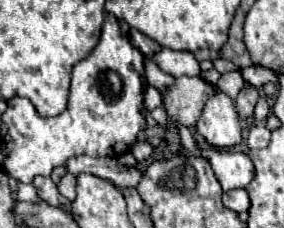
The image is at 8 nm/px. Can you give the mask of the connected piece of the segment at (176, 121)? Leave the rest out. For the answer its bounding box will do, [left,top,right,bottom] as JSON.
[162,77,216,153]

